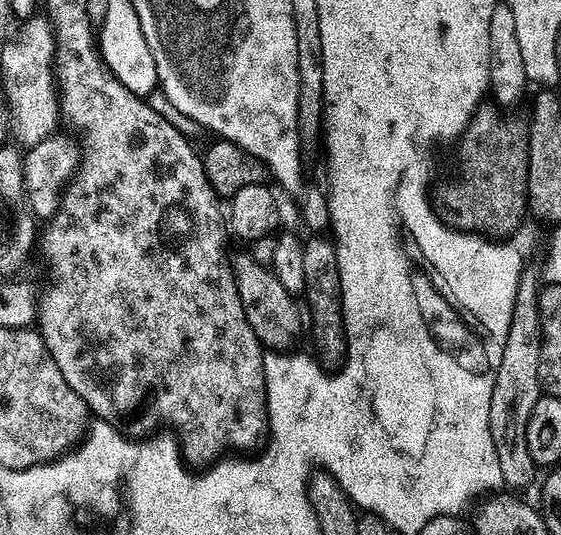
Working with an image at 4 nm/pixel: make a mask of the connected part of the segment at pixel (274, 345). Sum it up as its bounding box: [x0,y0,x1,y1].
[235,255,307,351]

